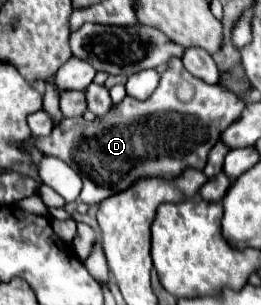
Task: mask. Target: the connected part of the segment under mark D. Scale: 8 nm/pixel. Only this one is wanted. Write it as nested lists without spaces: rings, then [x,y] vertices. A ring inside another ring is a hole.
[[[170,58],[170,66],[162,72],[160,84],[148,100],[140,102],[126,96],[120,104],[114,104],[106,116],[96,118],[94,122],[86,122],[84,118],[64,118],[50,136],[36,140],[36,146],[70,164],[84,182],[80,200],[86,204],[98,204],[104,198],[126,190],[144,176],[172,180],[188,166],[202,170],[210,148],[220,140],[222,130],[238,120],[244,106],[244,100],[232,90],[220,84],[210,86],[200,78],[194,78],[182,66],[180,58]],[[182,80],[192,84],[194,94],[190,100],[178,96]],[[46,142],[60,144],[52,144],[48,152],[44,146]]]

